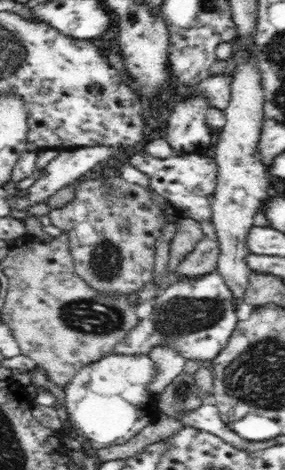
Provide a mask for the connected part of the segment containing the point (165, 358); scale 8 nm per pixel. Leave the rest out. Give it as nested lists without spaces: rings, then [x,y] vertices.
[[[158,344],[149,351],[149,356],[156,362],[156,371],[152,375],[152,383],[150,383],[149,391],[160,395],[168,384],[182,372],[184,367],[184,356],[178,354],[176,348],[166,346],[166,344]]]

